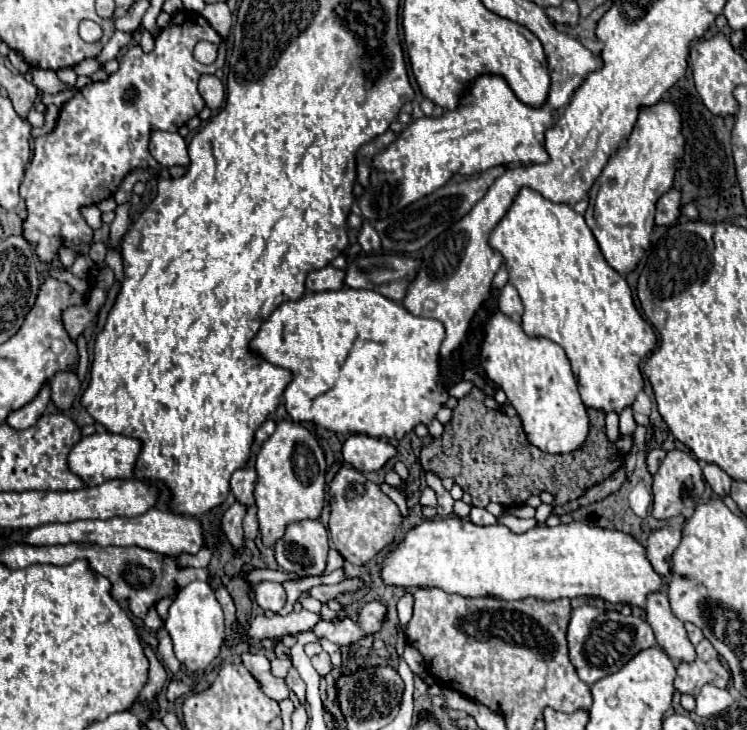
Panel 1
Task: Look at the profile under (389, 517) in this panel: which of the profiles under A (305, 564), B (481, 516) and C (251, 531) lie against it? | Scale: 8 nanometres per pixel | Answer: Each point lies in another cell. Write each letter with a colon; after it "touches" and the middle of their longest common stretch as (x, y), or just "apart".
A: touches (328, 535)
B: apart
C: apart

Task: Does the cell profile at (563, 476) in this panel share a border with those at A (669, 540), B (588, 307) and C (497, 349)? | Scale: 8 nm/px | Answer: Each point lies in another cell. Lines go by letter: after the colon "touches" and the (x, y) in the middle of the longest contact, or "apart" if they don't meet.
A: apart
B: touches (597, 410)
C: touches (549, 452)

